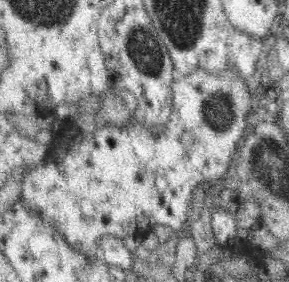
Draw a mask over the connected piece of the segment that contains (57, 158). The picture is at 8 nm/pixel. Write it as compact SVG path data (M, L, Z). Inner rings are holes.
M231 67L218 74L197 69L178 77L172 85L172 112L169 121L157 131L135 123L135 116L131 115L129 123L125 125L105 123L93 133L83 135L79 132L79 126L71 122L72 117L48 141L50 150L45 160L22 174L19 199L33 212L33 216L49 220L70 249L91 261L101 260L98 248L101 237L125 237L127 225L135 227L133 233L143 231L149 225L167 225L171 230L179 231L186 225L187 208L196 203L202 193L220 188L231 174L233 157L240 148L244 128L249 125L249 121L254 122L251 117L266 116L265 108L272 100L271 87L261 87L260 83L260 75L251 82ZM141 127L143 151L139 151Z

